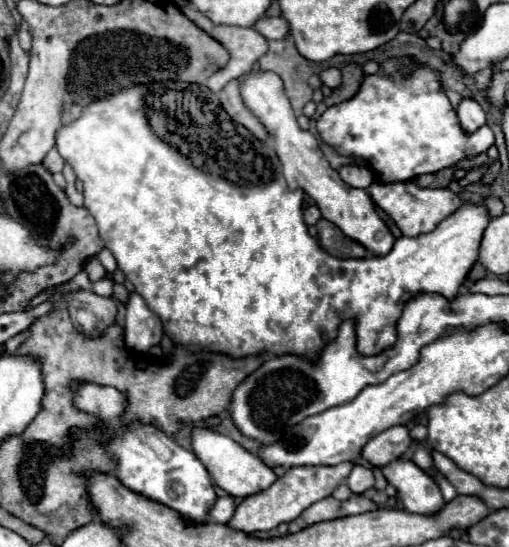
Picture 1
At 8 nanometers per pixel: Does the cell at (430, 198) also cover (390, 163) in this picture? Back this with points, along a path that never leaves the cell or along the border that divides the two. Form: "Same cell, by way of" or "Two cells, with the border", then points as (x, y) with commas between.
Two cells, with the border (375, 182), (392, 184), (397, 182), (410, 182), (415, 180)

